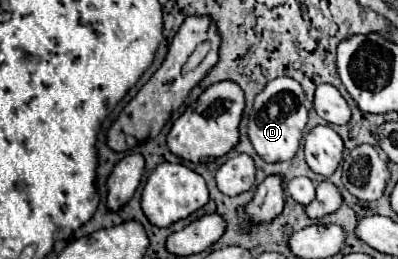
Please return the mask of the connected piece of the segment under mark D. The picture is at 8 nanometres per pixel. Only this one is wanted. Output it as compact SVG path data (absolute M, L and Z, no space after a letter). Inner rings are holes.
M277 77L265 85L265 89L255 97L253 111L249 115L249 139L255 151L269 163L291 159L303 137L303 129L307 125L309 111L305 107L305 91L303 87L291 77Z

